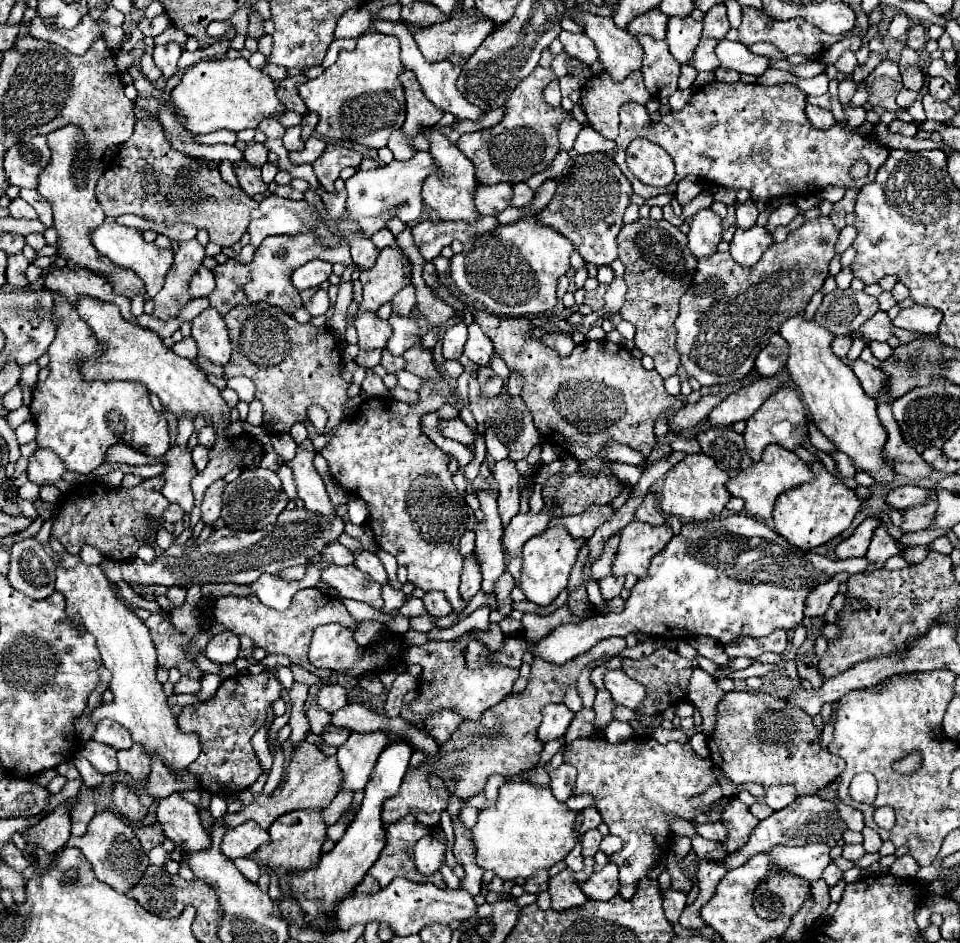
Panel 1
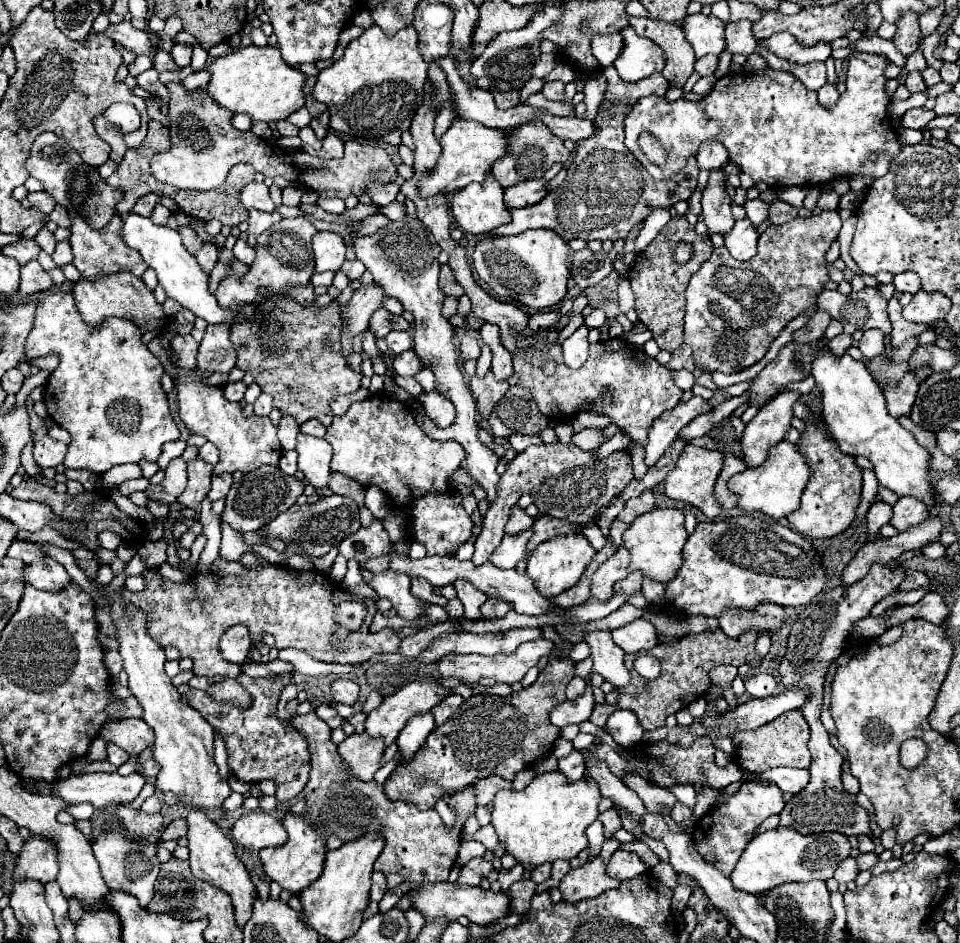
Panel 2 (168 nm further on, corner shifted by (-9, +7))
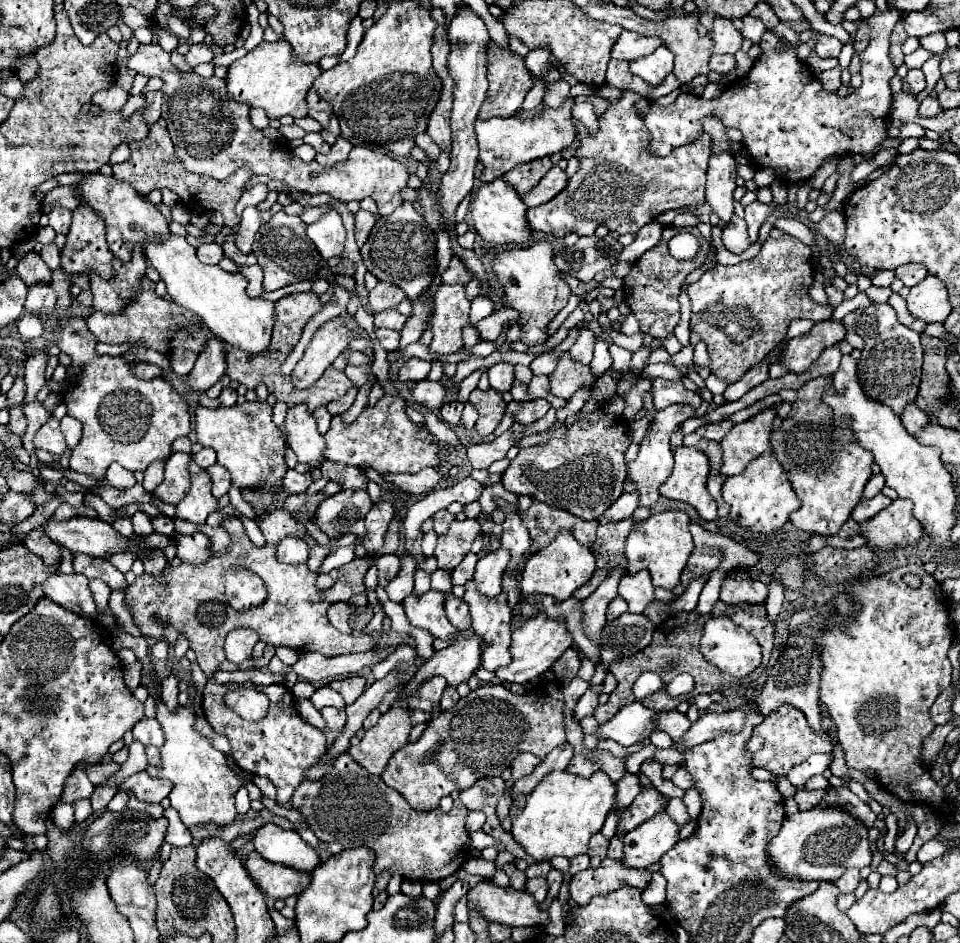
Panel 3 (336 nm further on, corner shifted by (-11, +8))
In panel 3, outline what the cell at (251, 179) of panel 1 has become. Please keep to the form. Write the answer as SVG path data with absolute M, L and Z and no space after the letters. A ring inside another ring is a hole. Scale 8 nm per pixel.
M152 42L138 46L136 54L128 60L128 68L134 72L142 72L148 78L158 76L164 80L162 92L166 96L166 102L162 104L162 118L168 124L176 158L188 172L224 180L240 166L248 166L254 174L266 174L272 180L282 180L290 190L306 194L326 192L342 202L362 200L370 196L378 204L382 216L394 212L402 202L400 190L406 186L410 174L398 160L390 158L388 154L374 152L366 146L354 146L348 160L338 162L330 168L320 166L316 160L312 160L312 166L306 166L306 162L300 160L289 147L271 141L250 124L250 108L246 108L246 104L234 104L234 100L230 100L224 80L216 76L204 78L196 72L178 72L170 62L170 54Z

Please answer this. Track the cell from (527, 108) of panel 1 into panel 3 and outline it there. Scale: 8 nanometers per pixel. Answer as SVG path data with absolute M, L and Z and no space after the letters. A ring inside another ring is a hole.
M550 156L542 158L542 160L532 160L530 164L522 164L518 166L514 172L506 172L504 176L504 182L508 182L510 186L514 186L514 190L524 196L526 192L530 192L530 188L534 188L542 178L544 174L552 168L552 160Z

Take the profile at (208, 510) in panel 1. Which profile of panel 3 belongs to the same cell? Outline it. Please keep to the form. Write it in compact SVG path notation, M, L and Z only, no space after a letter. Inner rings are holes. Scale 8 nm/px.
M214 464L208 468L208 474L212 478L212 494L214 498L220 498L228 492L230 488L230 472L226 472L226 468L222 468L220 464Z

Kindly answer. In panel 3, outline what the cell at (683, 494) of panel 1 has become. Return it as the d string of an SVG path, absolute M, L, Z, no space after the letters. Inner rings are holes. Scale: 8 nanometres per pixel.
M680 446L674 452L674 468L672 474L668 476L668 480L660 486L660 494L670 498L670 500L680 500L680 502L688 502L690 506L694 506L700 514L702 520L716 520L716 502L712 500L712 496L706 490L706 480L710 474L710 460L708 456L692 446Z

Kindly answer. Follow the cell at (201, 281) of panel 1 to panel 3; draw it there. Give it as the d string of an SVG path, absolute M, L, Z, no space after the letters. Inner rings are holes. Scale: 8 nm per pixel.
M210 242L210 244L200 244L198 246L198 260L200 262L204 262L204 264L218 264L222 258L224 258L224 252L222 252L220 244Z

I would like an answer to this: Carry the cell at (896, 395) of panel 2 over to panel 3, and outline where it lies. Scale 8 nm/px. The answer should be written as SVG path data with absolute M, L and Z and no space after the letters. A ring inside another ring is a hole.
M908 402L908 404L904 406L904 410L902 410L902 414L900 414L900 420L902 420L904 428L908 430L908 434L912 434L912 436L930 424L928 416L926 416L914 402Z

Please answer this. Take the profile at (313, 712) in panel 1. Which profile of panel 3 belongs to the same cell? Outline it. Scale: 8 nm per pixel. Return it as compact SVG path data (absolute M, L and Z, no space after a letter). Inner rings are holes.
M322 708L320 714L324 716L324 720L326 720L326 724L328 724L330 730L340 732L344 728L344 724L346 724L346 712L344 710L338 710L338 708Z

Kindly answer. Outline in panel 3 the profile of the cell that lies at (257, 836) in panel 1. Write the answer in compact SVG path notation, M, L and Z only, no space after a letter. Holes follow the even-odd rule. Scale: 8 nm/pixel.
M264 824L254 832L252 844L266 860L286 864L296 870L314 870L320 862L314 848L310 848L298 832L284 830L276 824Z

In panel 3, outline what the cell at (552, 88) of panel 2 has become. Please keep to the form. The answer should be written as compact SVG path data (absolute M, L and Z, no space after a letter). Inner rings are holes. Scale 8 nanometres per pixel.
M540 80L528 94L526 94L526 100L524 100L524 104L522 104L522 108L524 110L528 110L528 108L534 108L534 106L538 106L542 100L544 100L544 94L546 94L546 86L544 86L544 82Z

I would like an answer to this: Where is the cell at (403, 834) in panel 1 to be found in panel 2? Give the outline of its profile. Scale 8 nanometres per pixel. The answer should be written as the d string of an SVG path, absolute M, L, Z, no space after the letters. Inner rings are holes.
M316 713L298 715L292 719L292 725L306 737L310 753L312 753L312 771L310 781L306 783L306 817L324 837L336 835L344 843L354 841L370 831L378 831L384 837L384 849L378 857L378 871L384 873L388 887L396 887L404 881L414 883L436 883L446 881L452 865L456 863L462 827L468 815L474 813L474 787L468 787L450 797L450 807L456 815L454 827L446 827L436 809L420 811L412 803L390 801L380 783L370 781L364 783L344 769L344 761L340 761L340 753L336 753L336 743L330 739L330 727L316 717Z

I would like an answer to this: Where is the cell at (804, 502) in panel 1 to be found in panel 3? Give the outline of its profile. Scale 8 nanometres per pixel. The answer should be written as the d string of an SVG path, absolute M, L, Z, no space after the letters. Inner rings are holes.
M822 376L814 378L798 390L798 400L792 404L790 416L784 418L780 430L772 432L772 450L776 452L778 462L786 468L786 472L790 476L790 482L796 490L796 496L802 500L800 510L790 514L790 522L804 532L834 536L842 528L842 524L850 518L854 506L860 502L862 490L864 490L868 478L872 476L870 466L872 466L874 458L868 450L864 450L862 446L858 446L854 442L854 436L848 428L834 428L832 412L822 402L822 396L824 396L826 388L830 388L830 376L828 378L822 378Z

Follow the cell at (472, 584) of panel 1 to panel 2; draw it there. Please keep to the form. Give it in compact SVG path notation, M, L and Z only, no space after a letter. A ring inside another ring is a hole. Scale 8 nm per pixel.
M530 445L526 451L518 453L508 465L506 473L500 477L500 493L496 493L496 501L488 507L484 521L482 521L482 533L476 537L476 551L472 557L474 565L482 565L490 559L492 551L500 545L504 537L504 525L506 517L516 505L516 501L522 495L532 495L534 505L542 515L550 515L556 519L566 519L574 525L582 525L582 535L590 541L590 545L600 551L606 543L602 531L596 525L596 519L600 515L602 507L608 507L610 501L620 495L626 485L634 479L632 475L632 463L626 449L614 451L612 455L600 459L596 457L596 449L584 451L576 445Z

